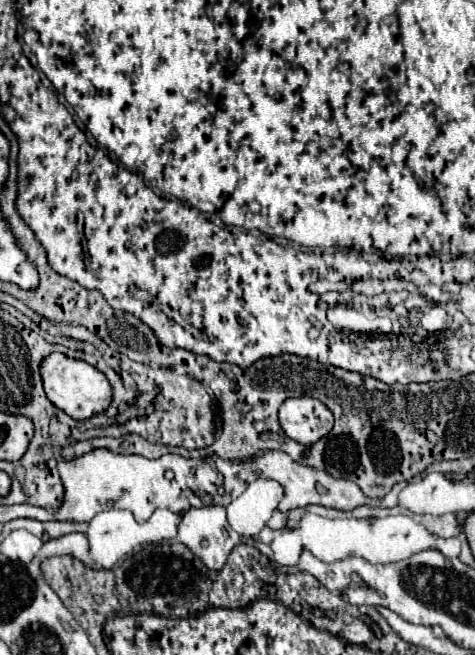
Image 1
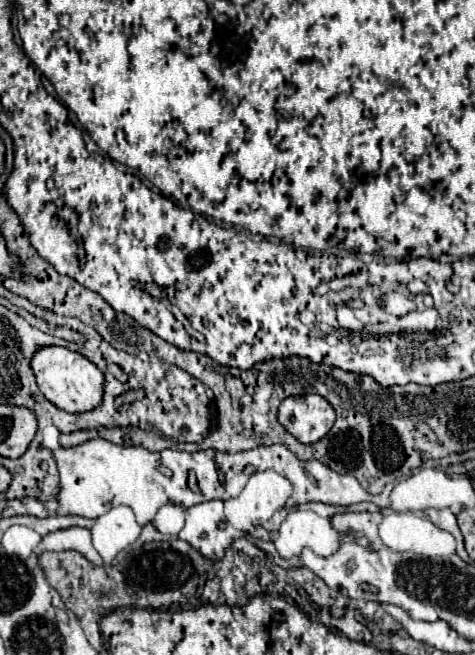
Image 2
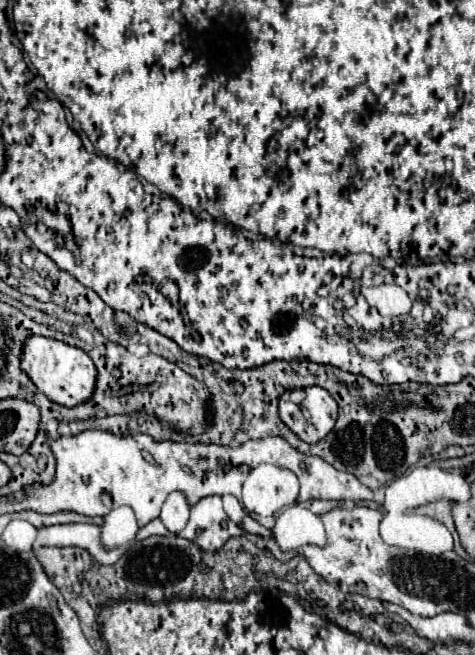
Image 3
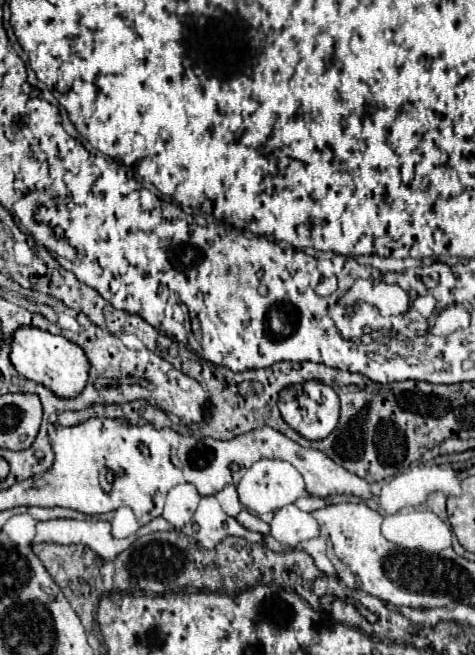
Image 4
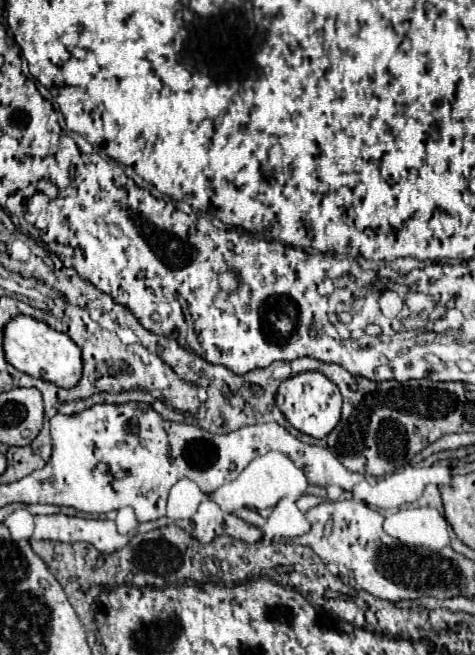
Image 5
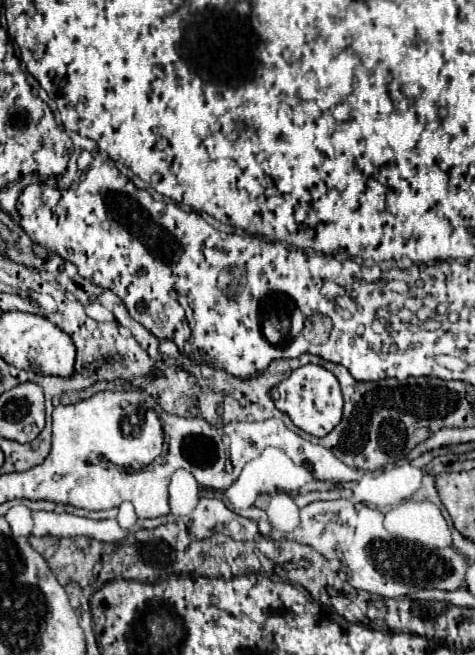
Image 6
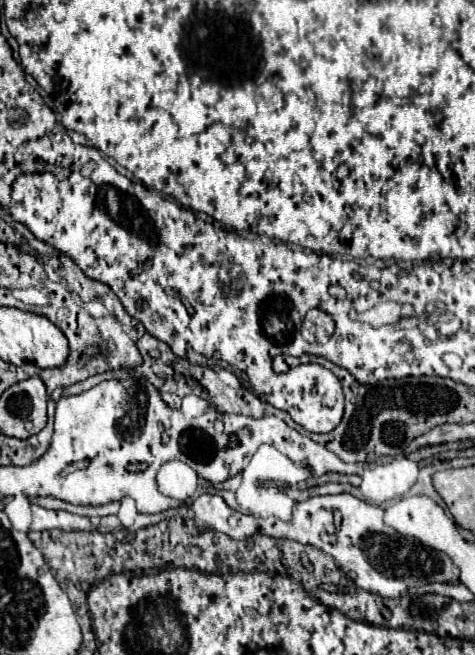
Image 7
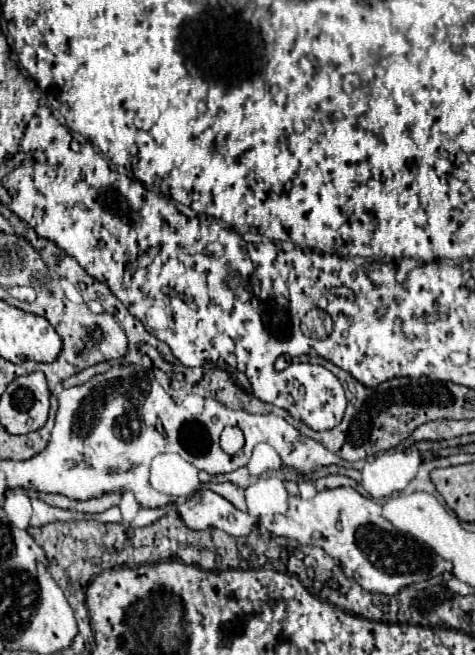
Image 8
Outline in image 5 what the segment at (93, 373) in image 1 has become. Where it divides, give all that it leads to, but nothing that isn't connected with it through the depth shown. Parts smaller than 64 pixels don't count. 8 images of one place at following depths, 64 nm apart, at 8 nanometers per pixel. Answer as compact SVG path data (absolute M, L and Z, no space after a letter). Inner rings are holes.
M14 316L4 326L4 340L2 340L6 360L20 372L26 372L34 378L52 380L62 388L70 388L80 380L80 348L72 342L72 338L64 332L50 328L46 322L30 318L30 316Z

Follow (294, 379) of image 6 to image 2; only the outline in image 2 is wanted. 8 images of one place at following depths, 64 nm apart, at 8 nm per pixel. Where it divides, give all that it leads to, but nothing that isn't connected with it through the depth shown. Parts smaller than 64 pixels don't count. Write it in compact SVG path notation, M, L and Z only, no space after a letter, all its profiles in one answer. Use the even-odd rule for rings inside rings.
M306 394L304 398L284 398L278 412L280 424L300 442L314 444L324 438L334 424L334 408L320 394Z

